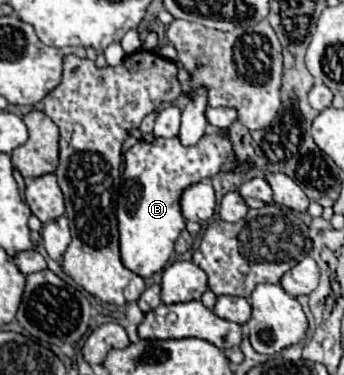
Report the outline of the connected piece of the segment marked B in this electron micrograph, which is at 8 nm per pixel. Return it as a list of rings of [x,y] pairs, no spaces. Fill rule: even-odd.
[[[217,133],[203,135],[197,145],[185,147],[179,137],[155,139],[153,143],[137,141],[125,153],[123,183],[117,199],[117,219],[121,235],[121,259],[125,267],[141,277],[151,277],[163,271],[173,255],[173,245],[181,231],[185,229],[185,219],[181,213],[181,193],[217,173],[247,173],[253,165],[241,163],[233,151],[229,137]]]

